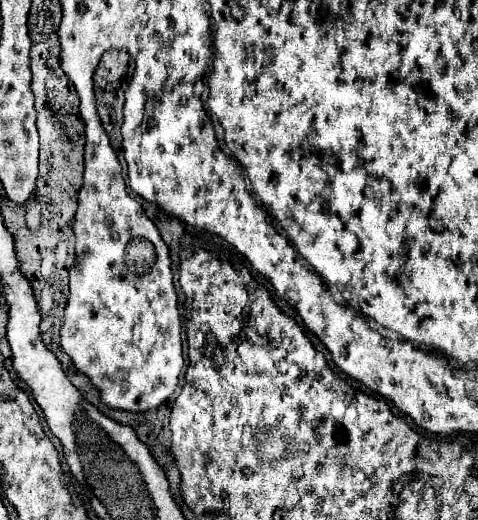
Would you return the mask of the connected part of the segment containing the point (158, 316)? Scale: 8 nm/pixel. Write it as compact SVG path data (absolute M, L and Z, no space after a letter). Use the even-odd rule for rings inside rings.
M98 117L92 119L90 137L92 139L84 153L84 185L78 193L78 211L72 227L76 235L76 263L70 269L70 297L60 329L60 345L70 355L74 367L98 389L104 405L118 411L148 411L164 403L174 393L184 367L171 259L156 225L146 217L142 205L126 193L120 161L112 151ZM130 253L140 253L134 259L134 271L126 265ZM144 257L156 257L156 263L144 263Z

